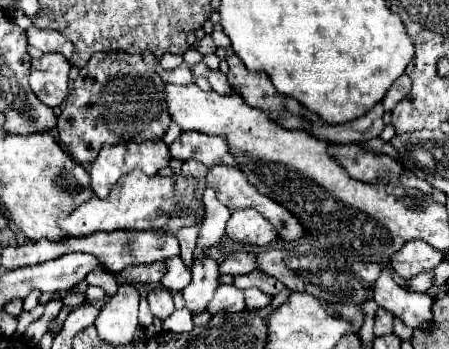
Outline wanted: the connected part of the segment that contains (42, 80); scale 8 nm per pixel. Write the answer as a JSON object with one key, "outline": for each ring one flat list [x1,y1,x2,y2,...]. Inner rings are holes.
{"outline":[[58,53,32,59,30,87,34,95,48,107,58,107,68,95,70,63]]}

